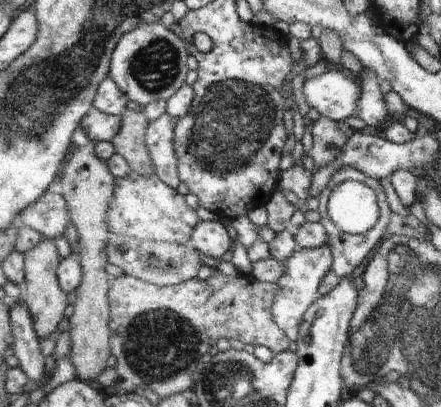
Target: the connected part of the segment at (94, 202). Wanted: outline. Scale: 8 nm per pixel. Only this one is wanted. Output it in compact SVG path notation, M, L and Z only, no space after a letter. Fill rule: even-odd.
M94 142L75 147L58 183L58 190L68 202L72 223L77 229L78 240L82 243L82 253L78 258L84 269L84 277L82 285L76 290L78 301L71 307L68 316L69 331L72 335L72 353L69 358L76 367L79 379L88 382L88 385L91 382L98 383L96 376L108 368L106 361L112 355L109 298L111 277L106 273L106 265L110 261L106 245L111 241L113 233L108 229L106 213L114 197L114 183L117 179L112 175L106 161L102 161L94 149L96 149Z

